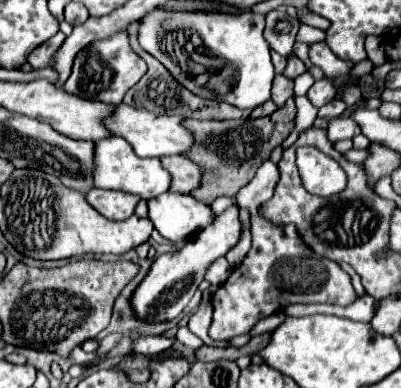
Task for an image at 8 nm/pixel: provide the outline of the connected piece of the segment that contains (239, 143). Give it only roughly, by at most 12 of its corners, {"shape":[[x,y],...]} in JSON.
{"shape":[[295,99],[261,119],[183,119],[191,191],[235,197],[295,127]]}

